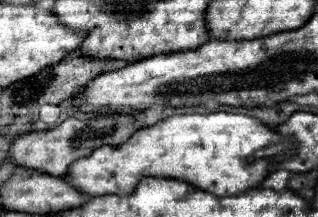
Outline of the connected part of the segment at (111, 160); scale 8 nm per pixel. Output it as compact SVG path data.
M214 112L168 116L154 126L142 126L124 144L96 148L92 156L72 164L66 178L88 196L132 194L136 184L146 176L184 180L214 196L234 196L258 186L268 174L268 168L276 164L276 160L256 160L246 164L246 158L278 140L282 142L284 138L256 118L244 114Z

